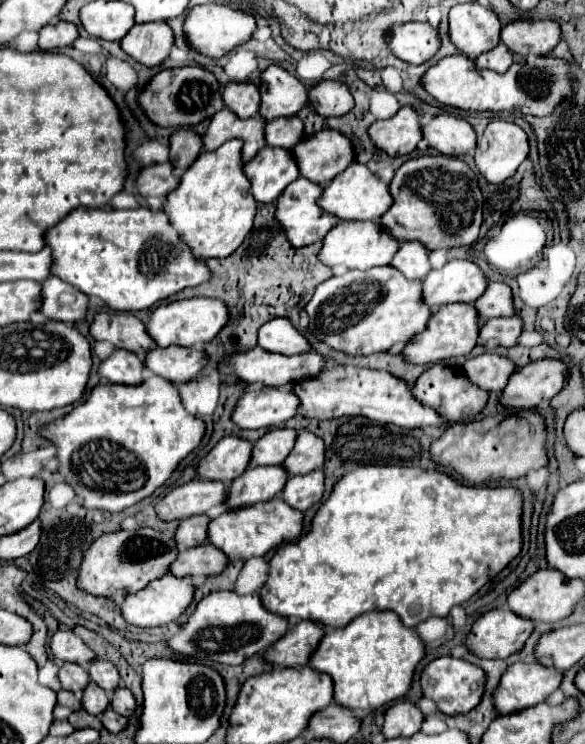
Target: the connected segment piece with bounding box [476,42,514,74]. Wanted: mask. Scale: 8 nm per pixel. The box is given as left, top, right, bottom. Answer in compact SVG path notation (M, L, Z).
M500 42L496 48L480 54L476 58L476 66L478 68L488 68L488 70L494 70L494 72L500 72L502 74L502 72L506 72L510 68L512 58L514 56L512 56L510 48L506 48L506 44Z

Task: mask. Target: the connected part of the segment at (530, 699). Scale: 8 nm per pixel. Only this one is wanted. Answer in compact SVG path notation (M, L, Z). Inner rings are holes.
M536 660L534 662L516 662L504 672L504 676L496 688L496 710L500 714L510 714L510 712L518 712L522 708L530 708L530 706L546 700L554 690L560 688L560 684L562 684L562 672L556 670L554 666L548 668Z

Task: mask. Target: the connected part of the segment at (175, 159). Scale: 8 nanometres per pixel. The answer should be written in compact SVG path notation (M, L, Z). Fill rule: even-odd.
M178 128L170 136L170 162L182 174L202 152L202 136L192 128Z

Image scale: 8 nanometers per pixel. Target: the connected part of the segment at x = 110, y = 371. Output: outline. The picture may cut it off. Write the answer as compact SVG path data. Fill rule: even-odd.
M116 350L110 358L106 358L100 364L98 374L116 384L136 386L142 384L140 380L144 380L142 370L144 370L144 360L140 356L128 350Z

